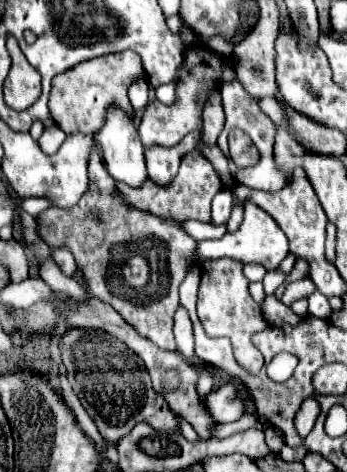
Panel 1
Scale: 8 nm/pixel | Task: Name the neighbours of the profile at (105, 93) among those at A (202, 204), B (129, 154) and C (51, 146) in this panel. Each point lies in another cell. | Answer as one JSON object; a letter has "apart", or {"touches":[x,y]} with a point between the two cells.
{"A":"apart","B":{"touches":[105,111]},"C":{"touches":[60,129]}}

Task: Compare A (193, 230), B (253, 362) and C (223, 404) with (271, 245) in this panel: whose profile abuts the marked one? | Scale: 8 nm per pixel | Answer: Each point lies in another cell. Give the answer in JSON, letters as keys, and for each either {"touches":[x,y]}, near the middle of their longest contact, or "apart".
{"A":{"touches":[213,238]},"B":{"touches":[222,258]},"C":"apart"}

